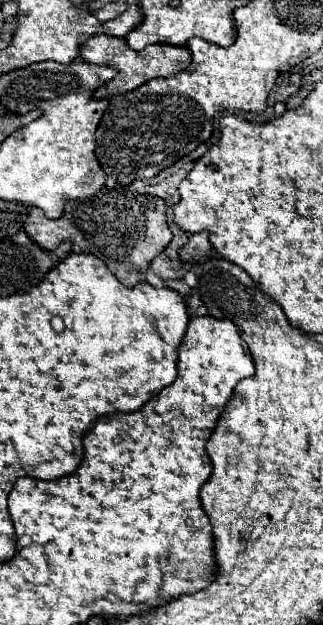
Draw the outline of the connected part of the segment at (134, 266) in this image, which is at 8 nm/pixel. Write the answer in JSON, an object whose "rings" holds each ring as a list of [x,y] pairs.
{"rings":[[[104,186],[92,198],[68,202],[58,220],[50,220],[40,208],[32,208],[24,232],[44,250],[54,250],[60,242],[72,242],[74,250],[94,254],[124,286],[132,288],[146,280],[150,262],[162,254],[172,240],[172,232],[166,224],[166,208],[166,202],[158,196],[138,194],[126,186]]]}

